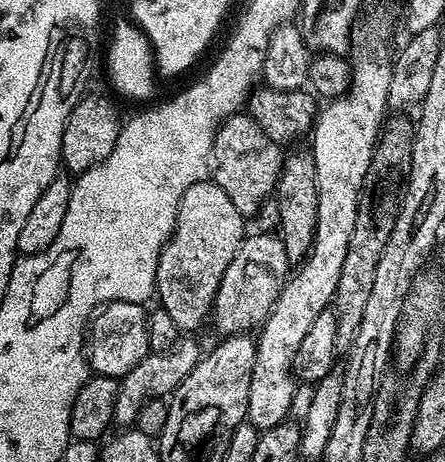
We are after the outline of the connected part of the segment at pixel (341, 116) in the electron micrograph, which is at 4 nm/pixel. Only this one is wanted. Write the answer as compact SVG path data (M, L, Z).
M371 26L364 36L356 35L353 47L349 53L351 66L351 85L347 93L336 100L328 100L318 109L315 126L309 133L309 151L315 159L317 170L317 226L311 249L307 256L294 269L293 275L284 283L280 296L268 314L262 327L258 329L255 342L255 361L253 362L253 378L249 382L249 406L247 407L246 423L265 433L278 424L284 423L291 413L291 403L295 393L296 377L293 375L293 365L297 346L301 346L309 326L317 319L317 314L328 311L332 307L337 290L337 282L341 278L341 266L345 262L345 254L349 250L349 238L353 235L353 222L357 222L357 210L361 197L365 192L367 171L371 165L371 156L375 153L375 143L380 138L381 129L385 123L385 109L389 94L389 78L393 63L392 49L387 49L383 40L383 32L379 26Z

